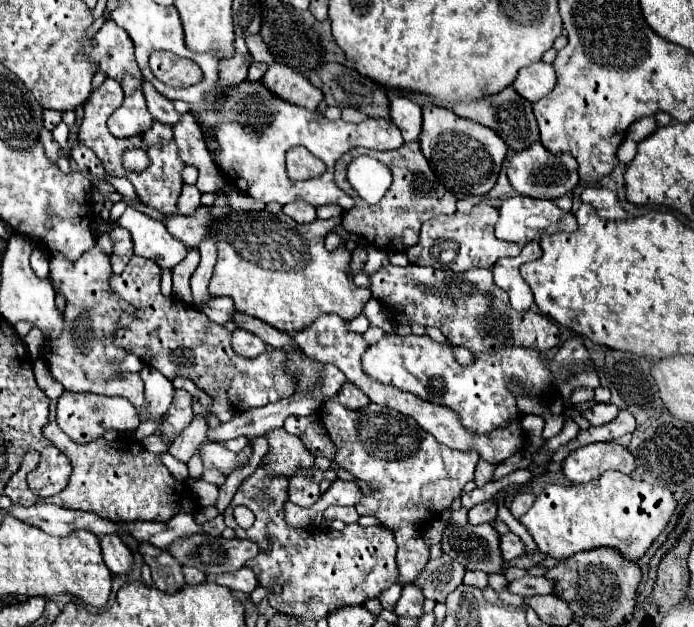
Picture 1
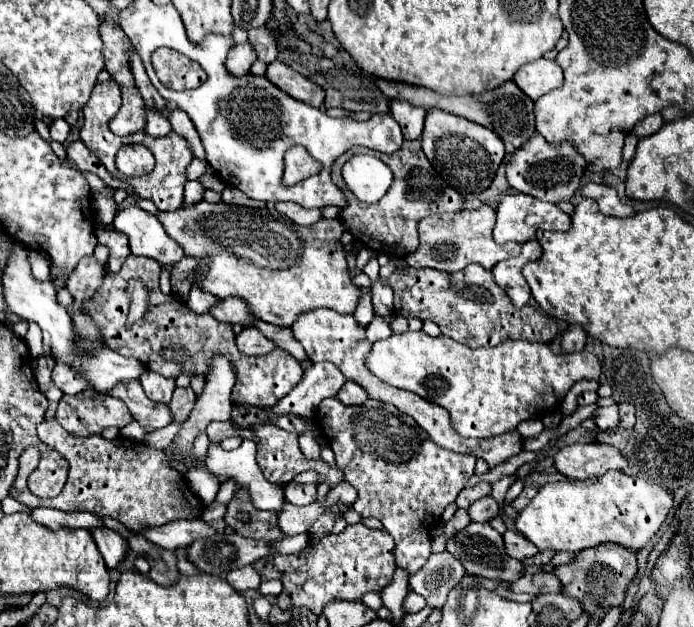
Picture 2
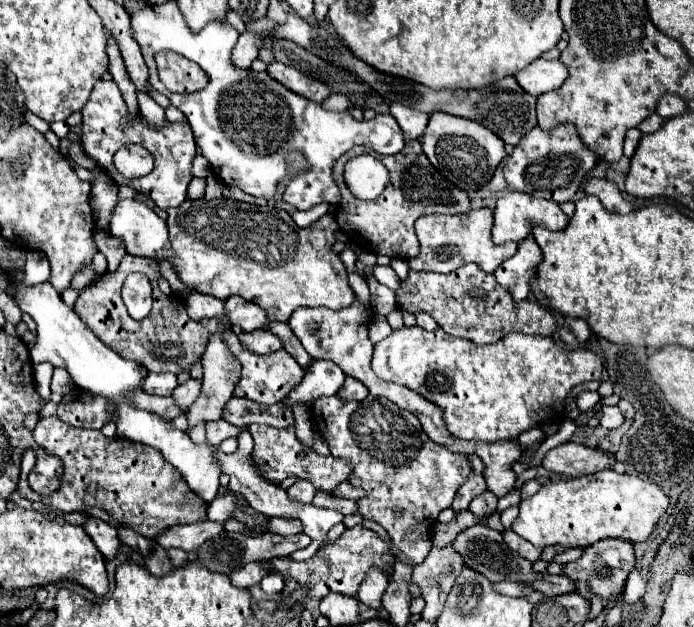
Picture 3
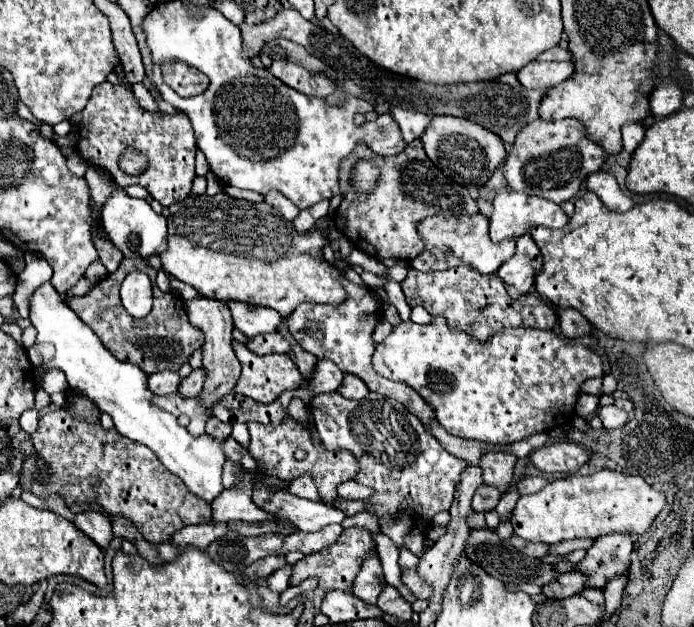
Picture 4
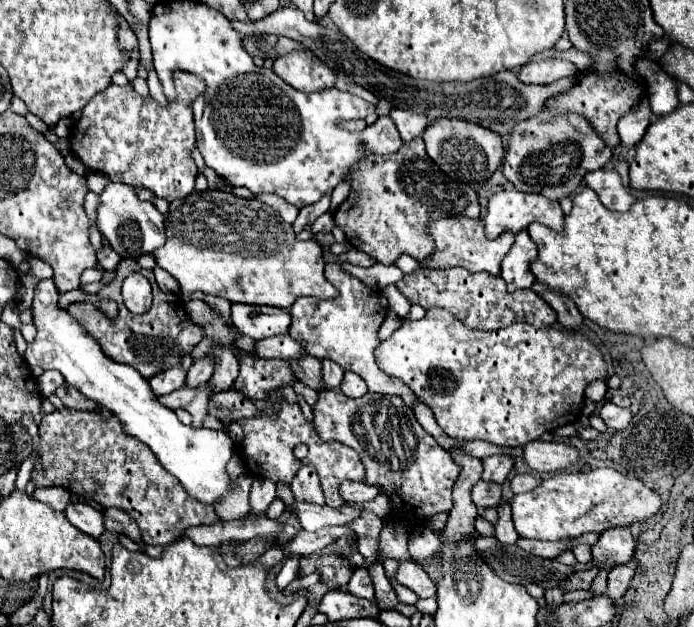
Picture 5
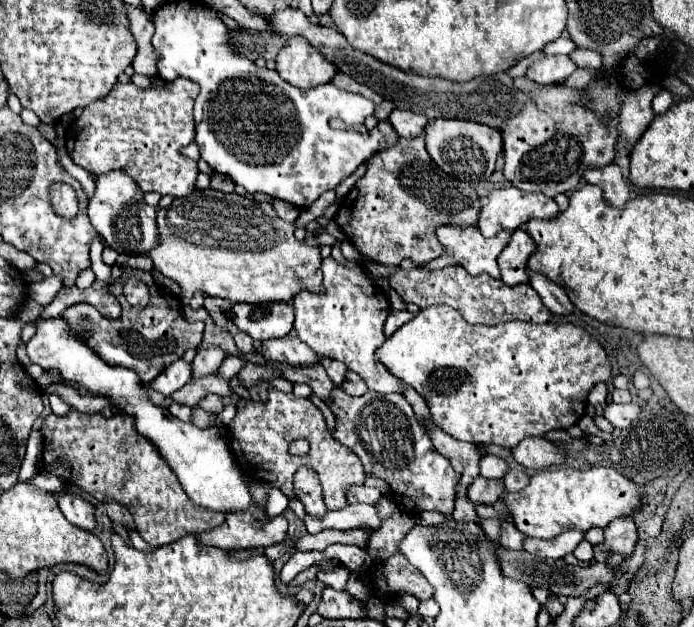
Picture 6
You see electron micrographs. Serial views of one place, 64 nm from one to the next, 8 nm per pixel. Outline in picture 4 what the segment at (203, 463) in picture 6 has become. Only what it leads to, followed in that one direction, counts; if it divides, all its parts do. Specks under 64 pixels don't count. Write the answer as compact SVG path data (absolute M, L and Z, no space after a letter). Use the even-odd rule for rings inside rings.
M50 282L42 284L36 288L36 292L32 294L30 298L30 320L34 324L34 328L38 330L38 336L36 336L36 342L32 348L28 348L28 358L32 362L32 366L42 366L46 370L52 370L52 368L58 368L66 374L66 380L68 380L68 386L82 394L82 396L88 396L102 412L108 412L114 420L114 426L118 432L122 432L122 436L134 440L134 442L140 442L140 444L146 444L156 456L158 460L164 464L166 470L170 470L172 474L176 474L184 484L186 488L196 494L198 498L206 500L206 502L212 502L222 490L222 466L224 462L228 460L226 452L224 452L224 440L218 440L210 434L202 434L202 436L192 436L184 426L178 424L178 418L172 416L170 412L158 408L154 402L152 402L152 392L148 390L148 376L136 368L134 364L128 364L128 362L120 362L116 360L106 348L104 344L100 342L100 338L92 332L92 328L88 328L70 308L68 304L64 302L64 298L52 288Z

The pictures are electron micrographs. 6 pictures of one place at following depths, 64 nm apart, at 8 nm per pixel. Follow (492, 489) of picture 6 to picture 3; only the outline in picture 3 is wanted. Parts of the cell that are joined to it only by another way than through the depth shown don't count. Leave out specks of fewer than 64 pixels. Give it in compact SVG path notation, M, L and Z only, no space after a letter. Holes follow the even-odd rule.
M486 490L486 492L482 492L480 496L476 496L472 500L472 504L470 504L468 510L474 516L490 516L492 512L496 512L496 502L498 502L498 496L492 494L490 490Z

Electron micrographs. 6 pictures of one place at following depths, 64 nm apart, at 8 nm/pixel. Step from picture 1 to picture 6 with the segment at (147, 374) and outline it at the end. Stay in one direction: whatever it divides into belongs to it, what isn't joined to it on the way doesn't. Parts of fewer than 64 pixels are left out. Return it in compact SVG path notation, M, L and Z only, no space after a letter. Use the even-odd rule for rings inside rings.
M180 358L174 364L170 364L150 386L156 392L162 392L168 396L168 394L180 390L188 380L192 380L192 364L186 362L184 358Z

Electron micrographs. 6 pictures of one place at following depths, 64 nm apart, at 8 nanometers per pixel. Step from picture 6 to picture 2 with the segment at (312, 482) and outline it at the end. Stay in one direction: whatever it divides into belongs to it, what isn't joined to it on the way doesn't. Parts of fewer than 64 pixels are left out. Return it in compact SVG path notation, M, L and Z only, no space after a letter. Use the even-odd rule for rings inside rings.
M286 484L284 486L286 500L296 506L308 506L316 500L316 484Z

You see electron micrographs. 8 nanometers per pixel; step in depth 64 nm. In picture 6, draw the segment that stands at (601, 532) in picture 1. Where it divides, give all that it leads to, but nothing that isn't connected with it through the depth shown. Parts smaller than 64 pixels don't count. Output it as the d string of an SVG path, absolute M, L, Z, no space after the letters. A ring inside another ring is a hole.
M556 468L542 470L530 476L530 482L520 492L508 492L504 498L506 508L514 518L520 532L534 538L554 538L564 530L580 528L588 530L592 526L606 528L606 524L620 514L634 514L642 506L642 494L638 486L626 480L614 468Z

